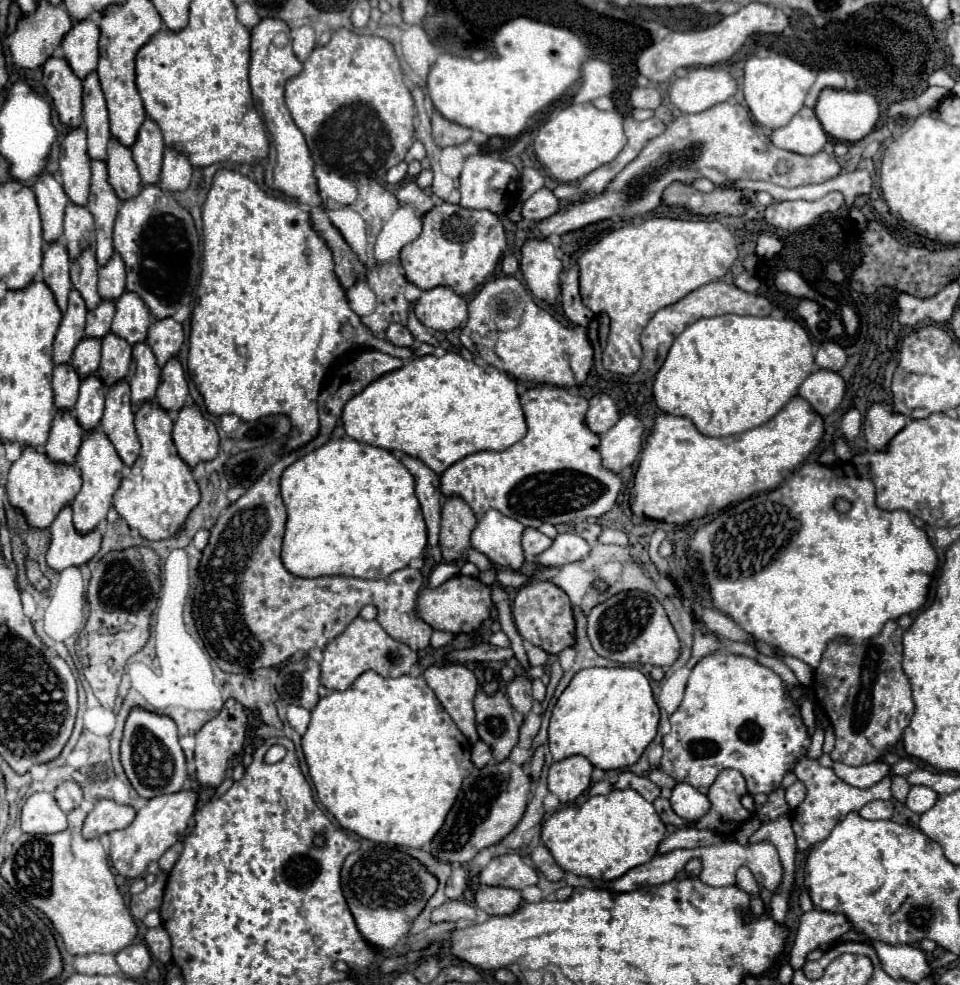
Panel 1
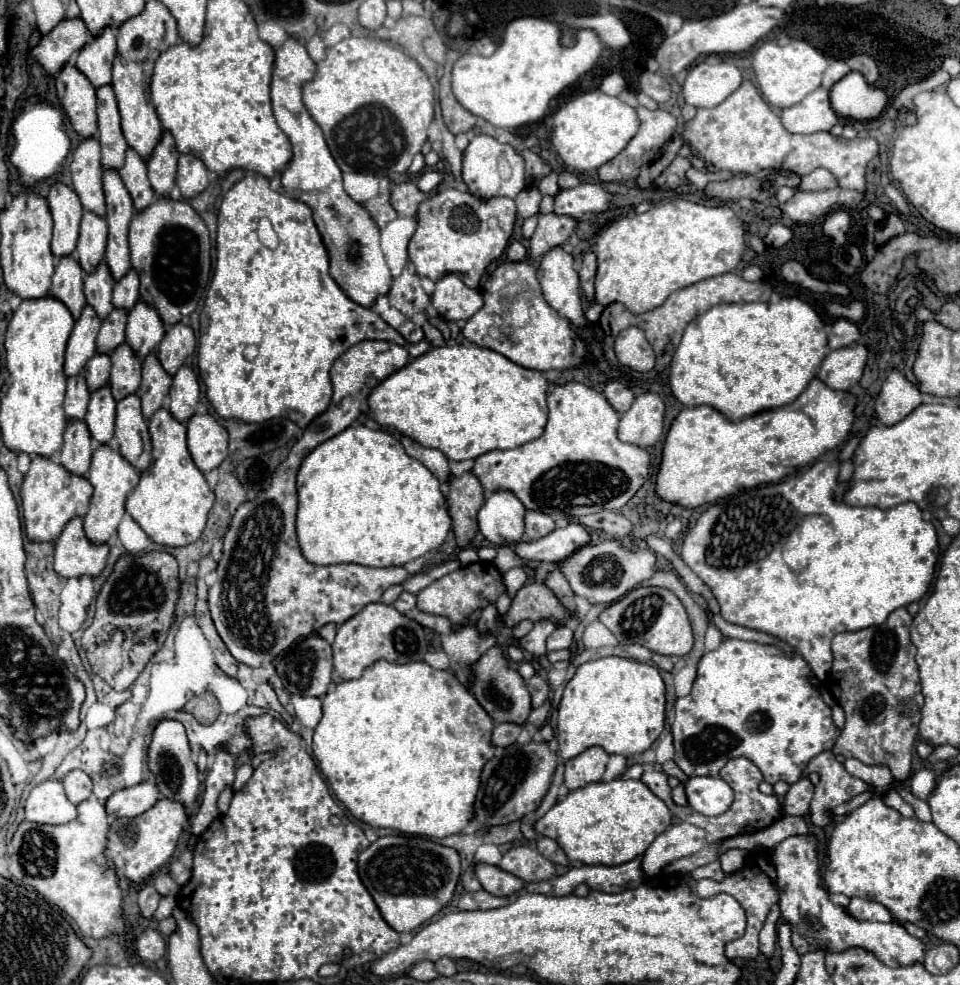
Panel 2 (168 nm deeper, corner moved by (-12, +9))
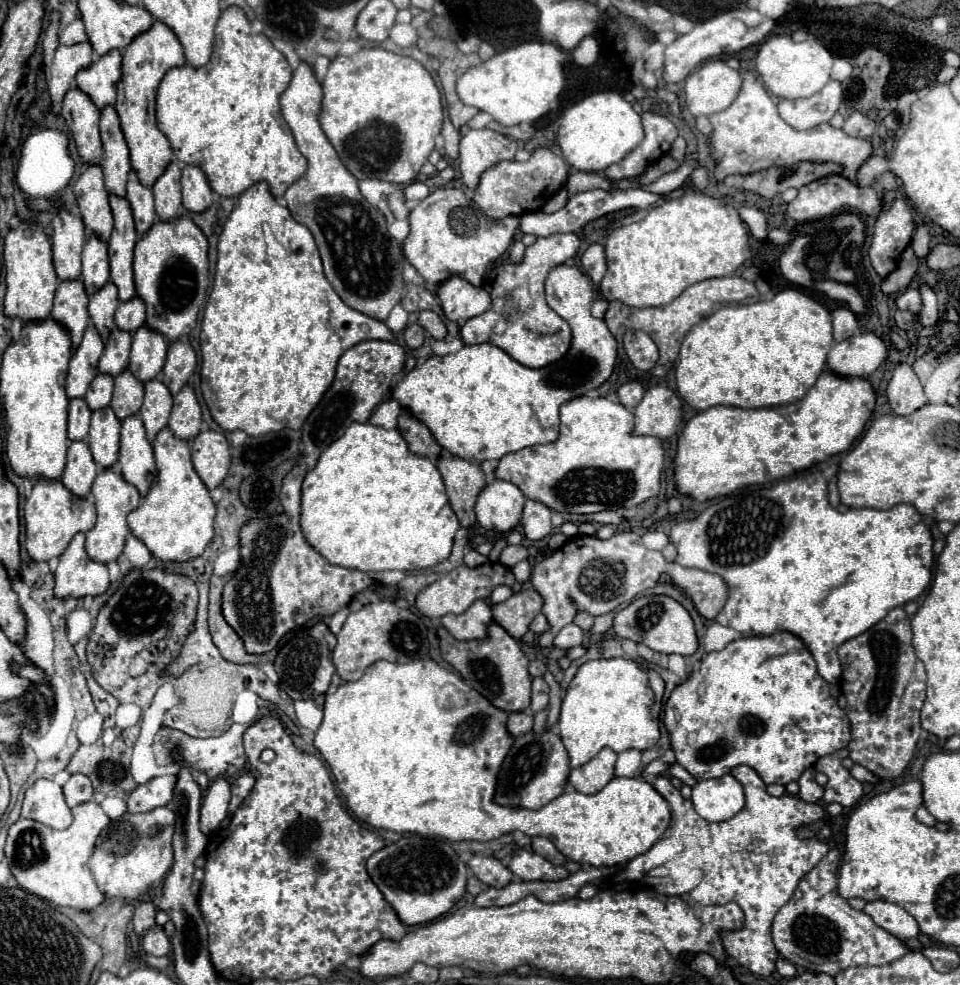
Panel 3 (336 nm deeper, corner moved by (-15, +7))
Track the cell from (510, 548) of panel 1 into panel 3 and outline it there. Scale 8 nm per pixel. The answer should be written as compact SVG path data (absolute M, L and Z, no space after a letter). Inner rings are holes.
M495 479L489 483L475 505L477 523L485 529L495 529L499 533L513 531L521 523L521 513L525 505L525 495L517 485Z

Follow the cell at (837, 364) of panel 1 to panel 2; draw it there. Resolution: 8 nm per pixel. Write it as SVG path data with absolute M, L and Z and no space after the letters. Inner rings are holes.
M836 319L832 323L832 329L828 333L828 347L830 349L840 349L840 347L848 347L852 343L856 343L860 337L860 331L854 323L850 323L848 319Z

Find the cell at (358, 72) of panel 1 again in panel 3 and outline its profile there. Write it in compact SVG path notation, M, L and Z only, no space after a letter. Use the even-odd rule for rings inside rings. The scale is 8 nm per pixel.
M365 47L355 55L339 55L331 61L323 81L319 123L347 171L357 179L373 177L391 183L409 183L435 149L435 135L443 125L441 93L429 71L417 59L397 55L383 47Z

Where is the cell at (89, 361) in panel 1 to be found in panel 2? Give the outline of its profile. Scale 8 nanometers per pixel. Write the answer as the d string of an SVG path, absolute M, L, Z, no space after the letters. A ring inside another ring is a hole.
M96 353L84 367L84 377L90 391L96 391L96 387L108 385L110 379L110 357Z

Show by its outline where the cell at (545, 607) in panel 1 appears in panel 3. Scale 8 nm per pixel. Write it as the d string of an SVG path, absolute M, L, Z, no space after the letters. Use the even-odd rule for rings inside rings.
M525 589L511 595L505 603L493 607L493 619L501 625L513 639L521 639L527 633L529 623L537 613L541 613L543 597L535 589Z

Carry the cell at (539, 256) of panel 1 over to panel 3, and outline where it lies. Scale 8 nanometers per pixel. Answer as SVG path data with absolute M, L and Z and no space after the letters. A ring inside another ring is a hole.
M565 263L557 265L547 275L545 295L547 295L547 305L571 325L573 355L567 355L571 359L557 361L555 365L543 369L529 369L491 343L465 345L455 355L443 355L443 357L431 355L425 361L425 365L419 365L413 371L405 373L397 381L397 385L391 387L391 397L417 421L427 425L435 441L447 453L467 461L481 463L485 459L501 459L503 455L515 453L523 447L551 443L559 435L559 405L573 399L575 395L583 395L591 389L597 389L601 383L609 379L617 359L617 343L609 333L605 321L591 317L591 303L593 303L591 279L583 275L577 267Z

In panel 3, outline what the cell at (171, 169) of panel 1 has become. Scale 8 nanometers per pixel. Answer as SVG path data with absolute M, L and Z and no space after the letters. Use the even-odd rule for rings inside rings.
M187 165L181 175L181 185L183 185L185 209L199 213L199 211L205 211L213 203L213 191L201 167Z

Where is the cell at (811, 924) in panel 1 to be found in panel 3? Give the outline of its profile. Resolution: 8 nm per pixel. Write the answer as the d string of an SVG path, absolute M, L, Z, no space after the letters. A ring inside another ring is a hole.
M871 901L863 909L879 927L893 933L895 937L907 941L911 937L919 935L917 921L899 905L889 901Z

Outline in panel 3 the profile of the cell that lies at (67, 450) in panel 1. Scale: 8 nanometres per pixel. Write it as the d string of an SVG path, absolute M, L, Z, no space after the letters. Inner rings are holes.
M71 441L67 451L67 465L63 471L63 485L77 497L85 497L91 491L93 479L97 477L97 463L85 441Z

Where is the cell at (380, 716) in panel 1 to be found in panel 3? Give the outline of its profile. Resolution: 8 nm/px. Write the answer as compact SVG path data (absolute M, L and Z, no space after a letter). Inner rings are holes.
M433 659L405 665L377 661L365 669L359 681L343 683L335 693L325 695L325 717L315 733L315 747L345 795L347 807L363 823L379 829L445 837L449 841L489 841L521 829L529 837L541 835L555 841L567 859L593 867L625 865L649 851L663 837L671 821L669 805L647 781L635 777L615 777L595 795L579 791L563 793L539 811L507 809L491 803L495 777L513 743L505 723L507 713L495 709L457 673L441 667Z

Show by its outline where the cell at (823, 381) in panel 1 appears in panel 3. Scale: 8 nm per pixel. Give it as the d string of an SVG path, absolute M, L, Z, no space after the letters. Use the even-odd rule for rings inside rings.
M871 331L855 333L851 339L835 343L827 357L827 369L839 377L867 377L887 355L887 347Z

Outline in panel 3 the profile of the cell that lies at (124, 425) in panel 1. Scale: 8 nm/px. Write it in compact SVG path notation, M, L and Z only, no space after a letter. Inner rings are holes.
M129 415L121 421L121 449L117 463L123 477L133 483L143 497L155 477L155 459L143 421L139 421L137 415Z

